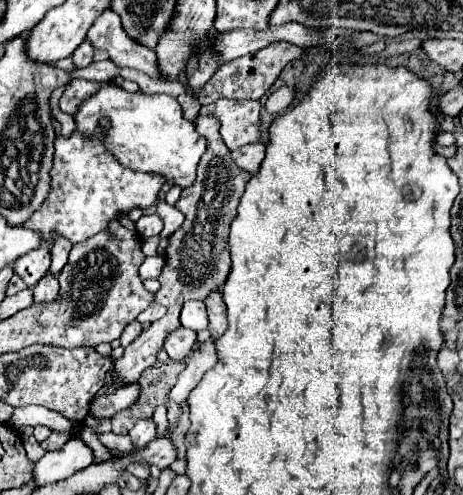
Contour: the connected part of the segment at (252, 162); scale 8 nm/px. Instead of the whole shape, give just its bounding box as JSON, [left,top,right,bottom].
[232,142,266,174]

